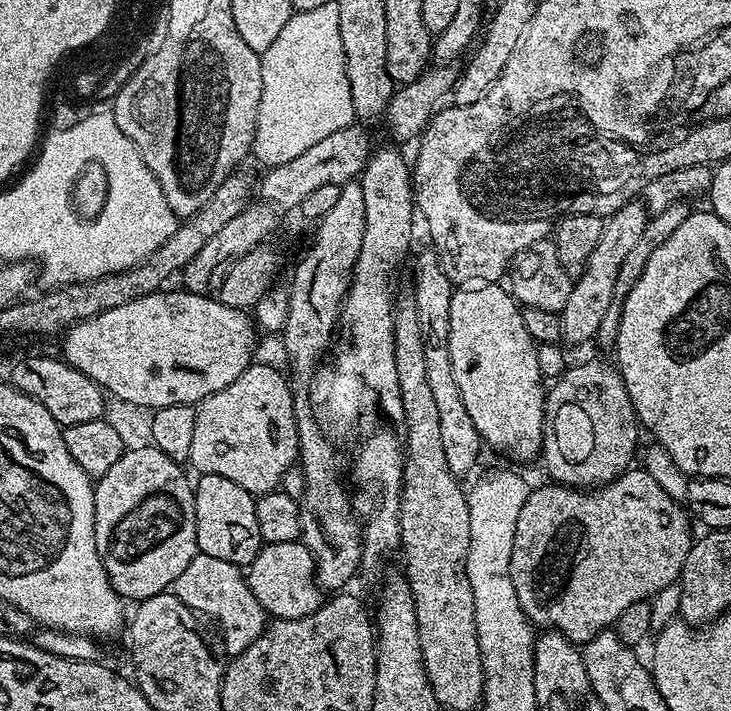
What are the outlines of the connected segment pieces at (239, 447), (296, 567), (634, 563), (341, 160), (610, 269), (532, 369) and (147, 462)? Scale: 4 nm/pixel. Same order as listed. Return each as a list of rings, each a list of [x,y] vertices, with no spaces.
[[[249,363],[246,371],[238,374],[226,390],[218,390],[218,394],[210,394],[200,401],[194,418],[194,438],[190,442],[190,464],[197,468],[197,473],[222,474],[222,478],[238,482],[242,490],[253,494],[277,491],[282,474],[286,474],[291,464],[297,463],[300,455],[298,426],[292,405],[294,389],[278,369],[256,363]]]
[[[300,540],[264,544],[251,564],[247,565],[246,575],[254,598],[258,598],[269,617],[278,620],[314,614],[314,610],[318,610],[326,599],[316,582],[316,563],[312,551]]]
[[[633,466],[617,480],[611,480],[610,483],[591,490],[567,488],[565,484],[555,482],[547,483],[541,488],[533,487],[529,491],[526,506],[522,506],[522,511],[518,514],[518,526],[514,530],[514,550],[510,550],[510,582],[514,582],[514,594],[518,594],[518,602],[524,615],[537,629],[560,632],[573,644],[583,646],[599,632],[611,629],[622,610],[634,606],[634,602],[657,596],[666,586],[679,581],[680,571],[682,566],[686,566],[686,558],[694,543],[693,521],[687,507],[681,501],[670,498],[670,494],[662,490],[662,486],[658,486],[658,482],[654,482],[654,478],[650,478],[650,474],[646,474],[642,466]]]
[[[353,126],[334,130],[334,134],[322,138],[318,146],[310,146],[310,150],[298,154],[298,158],[290,158],[290,162],[267,169],[263,173],[265,176],[258,180],[258,194],[260,190],[260,196],[264,199],[261,201],[276,210],[296,210],[299,209],[302,198],[307,198],[312,191],[318,190],[318,186],[343,185],[348,181],[355,181],[374,151],[374,143],[372,144],[364,128],[367,127]]]
[[[634,199],[604,220],[602,234],[598,237],[598,246],[594,246],[594,251],[586,261],[586,270],[582,270],[582,274],[575,277],[570,290],[570,299],[566,301],[564,309],[559,312],[562,337],[565,341],[569,340],[572,344],[584,344],[587,340],[595,341],[598,326],[602,318],[606,318],[606,310],[610,310],[610,302],[614,298],[618,270],[622,270],[622,261],[638,242],[642,230],[646,230],[649,219],[648,208],[639,199]]]
[[[499,283],[480,284],[479,286],[464,286],[453,291],[450,298],[450,362],[454,362],[454,378],[458,381],[458,394],[462,394],[462,403],[466,406],[466,411],[470,413],[470,418],[474,426],[478,426],[478,434],[485,445],[488,444],[496,452],[501,452],[504,456],[509,456],[512,460],[532,460],[541,455],[544,447],[544,401],[546,399],[546,388],[544,376],[540,373],[540,356],[536,341],[530,338],[530,330],[522,322],[522,308],[515,296],[507,287]]]
[[[155,446],[129,447],[95,481],[94,542],[102,566],[110,578],[113,590],[125,601],[139,602],[159,592],[171,589],[178,574],[190,566],[198,554],[196,547],[196,515],[194,514],[194,484],[177,461],[166,458]]]

